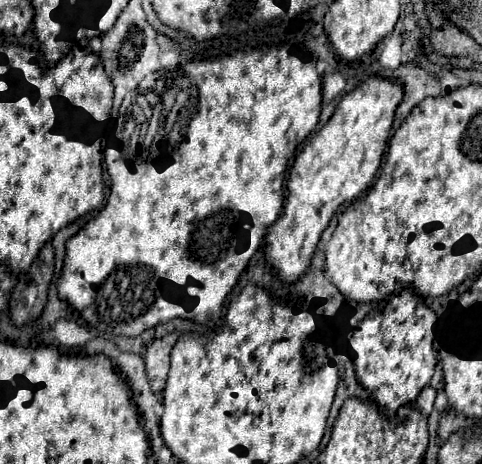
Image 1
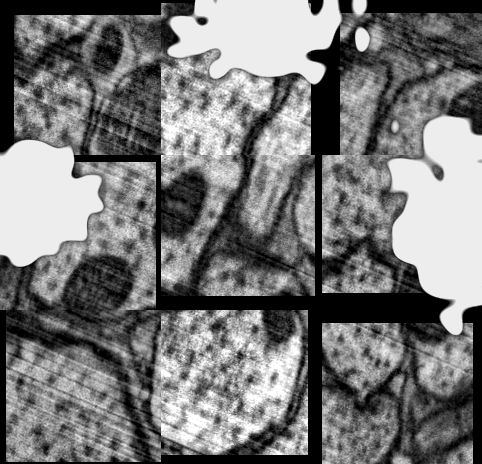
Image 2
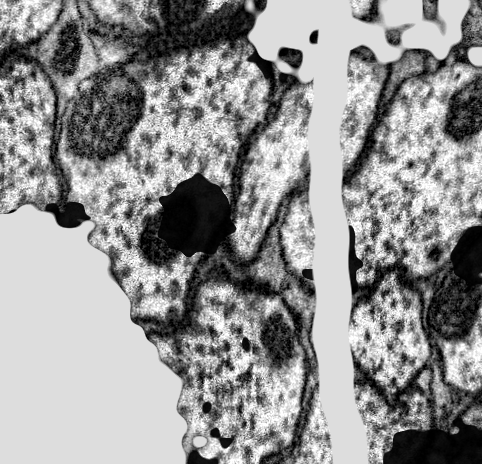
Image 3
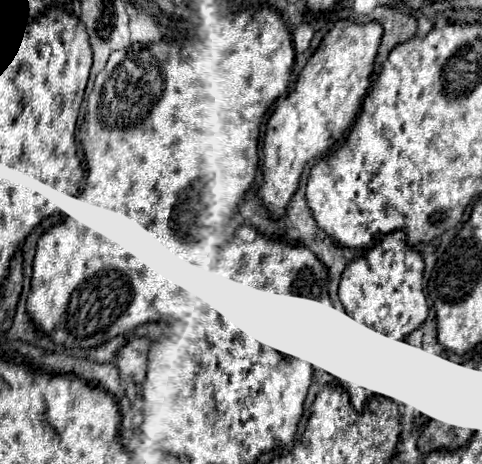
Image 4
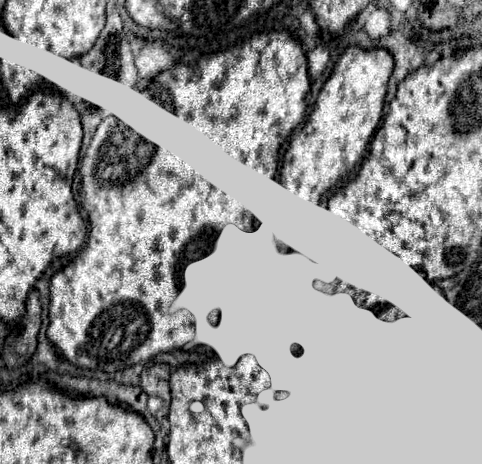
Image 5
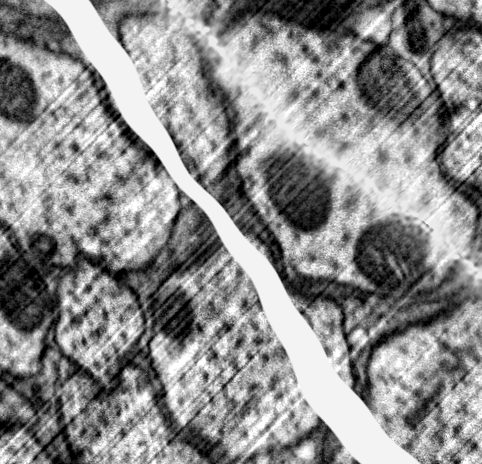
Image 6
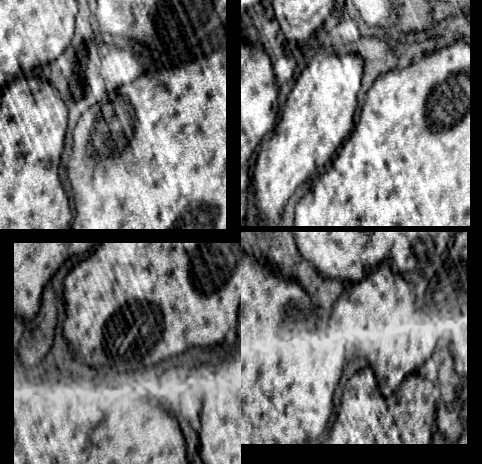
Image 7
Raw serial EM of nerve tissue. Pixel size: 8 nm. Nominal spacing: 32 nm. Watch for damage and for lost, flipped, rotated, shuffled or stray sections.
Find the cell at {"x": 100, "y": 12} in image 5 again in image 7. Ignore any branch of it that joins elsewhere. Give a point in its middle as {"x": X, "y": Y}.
{"x": 29, "y": 13}

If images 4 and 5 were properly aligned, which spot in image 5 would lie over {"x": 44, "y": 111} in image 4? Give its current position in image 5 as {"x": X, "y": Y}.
{"x": 38, "y": 181}

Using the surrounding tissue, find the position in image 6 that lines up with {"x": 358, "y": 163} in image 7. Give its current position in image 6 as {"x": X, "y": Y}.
{"x": 105, "y": 142}

